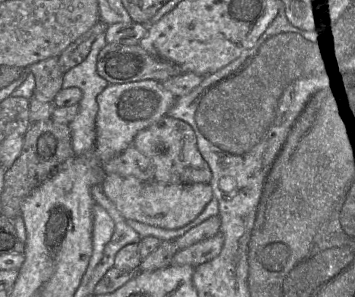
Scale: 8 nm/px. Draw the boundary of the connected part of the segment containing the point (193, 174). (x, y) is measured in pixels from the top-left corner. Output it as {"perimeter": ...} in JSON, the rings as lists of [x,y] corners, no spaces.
{"perimeter":[[[168,115],[138,132],[124,151],[102,164],[102,169],[105,174],[118,174],[134,177],[141,182],[161,184],[210,184],[212,177],[209,165],[198,150],[192,127]]]}

